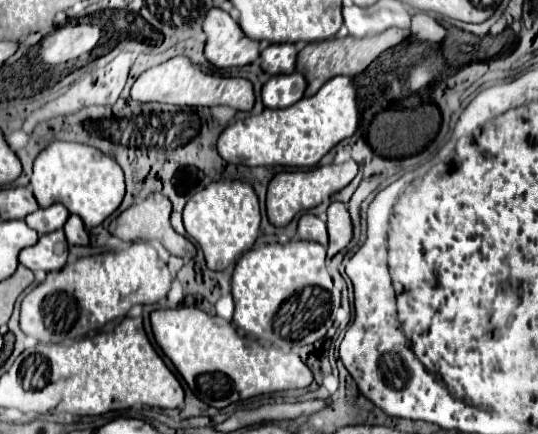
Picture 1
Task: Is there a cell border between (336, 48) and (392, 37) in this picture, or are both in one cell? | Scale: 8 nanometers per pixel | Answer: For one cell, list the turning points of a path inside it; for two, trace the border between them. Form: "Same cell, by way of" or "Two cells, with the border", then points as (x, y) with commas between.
Same cell, by way of (364, 46)

